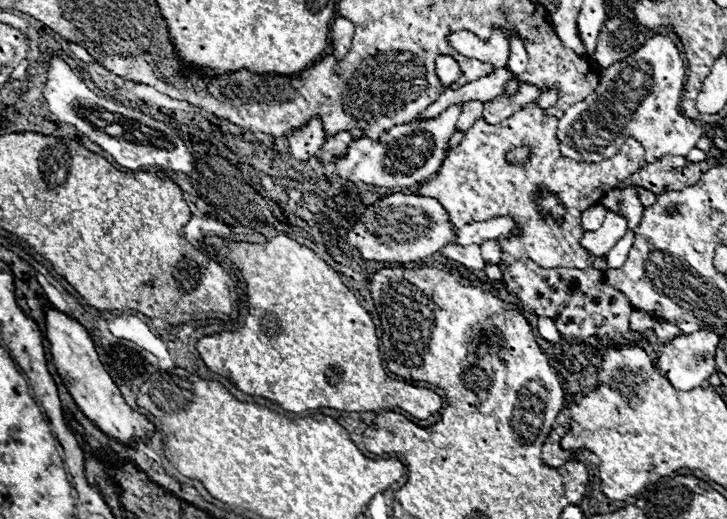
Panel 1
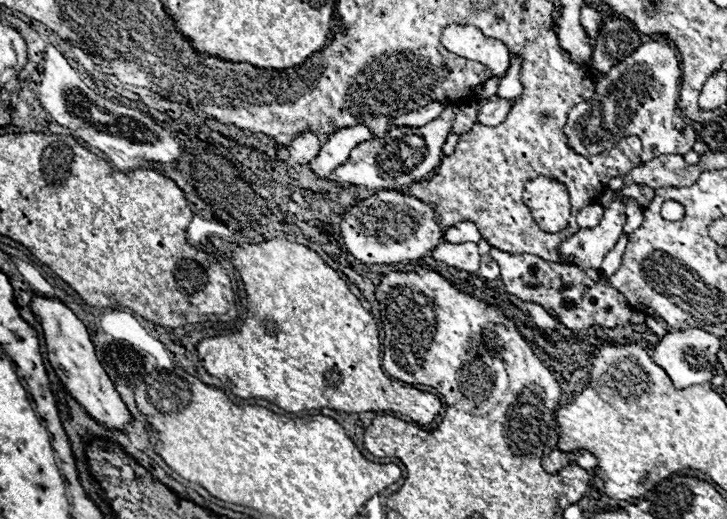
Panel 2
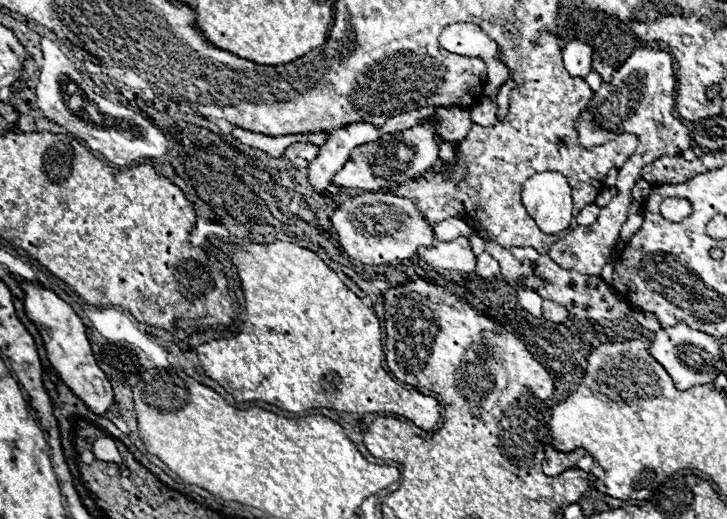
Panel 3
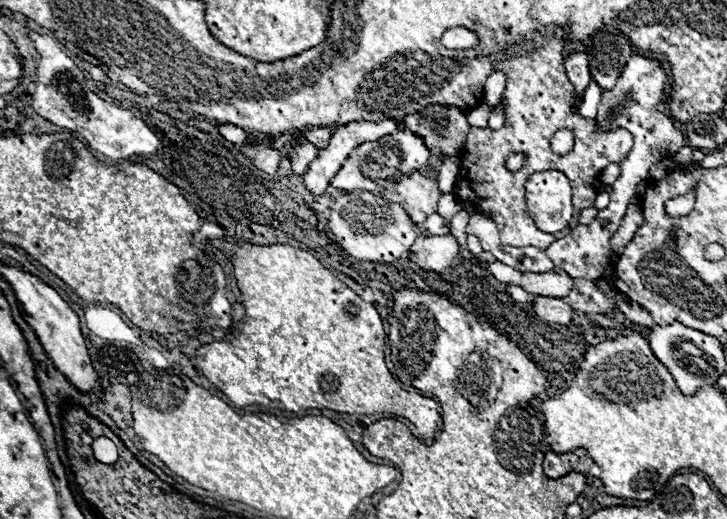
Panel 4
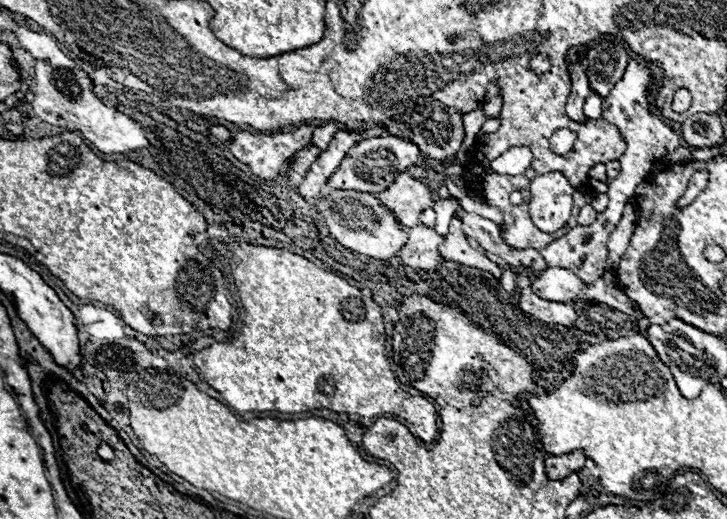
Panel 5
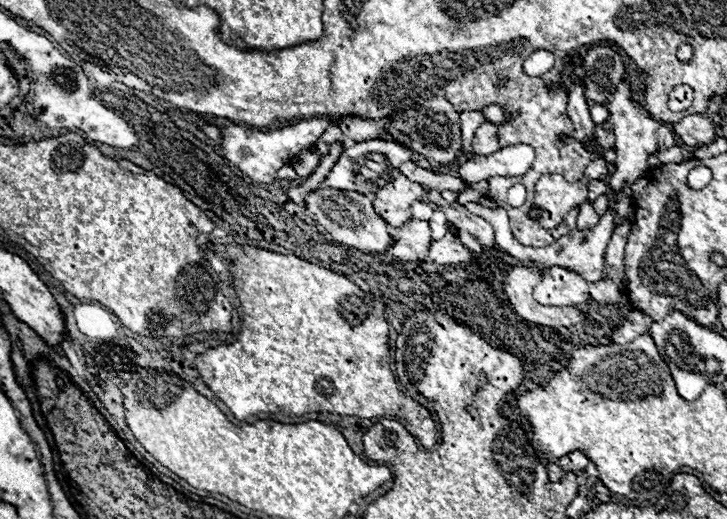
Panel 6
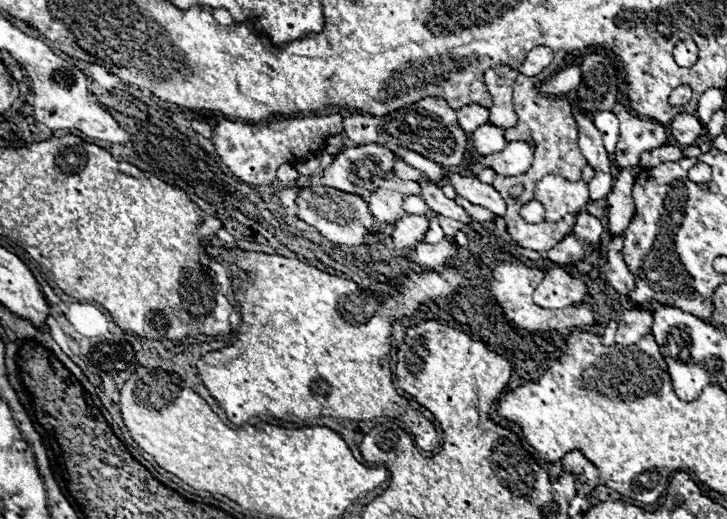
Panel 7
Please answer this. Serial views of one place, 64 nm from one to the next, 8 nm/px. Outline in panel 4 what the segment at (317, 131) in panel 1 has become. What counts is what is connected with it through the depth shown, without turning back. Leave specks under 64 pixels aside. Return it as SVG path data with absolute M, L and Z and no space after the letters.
M304 142L304 144L300 144L300 146L294 146L292 150L290 150L290 162L292 162L292 170L296 172L296 174L304 174L306 170L308 170L308 166L310 166L310 162L314 160L318 156L318 148L316 146L312 146L310 142Z

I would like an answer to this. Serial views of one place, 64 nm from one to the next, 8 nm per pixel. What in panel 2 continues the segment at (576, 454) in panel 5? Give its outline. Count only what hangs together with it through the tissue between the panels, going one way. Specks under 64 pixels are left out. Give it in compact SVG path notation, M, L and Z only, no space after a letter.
M546 446L542 456L542 466L546 472L560 472L566 464L574 462L574 452L562 452L558 446Z

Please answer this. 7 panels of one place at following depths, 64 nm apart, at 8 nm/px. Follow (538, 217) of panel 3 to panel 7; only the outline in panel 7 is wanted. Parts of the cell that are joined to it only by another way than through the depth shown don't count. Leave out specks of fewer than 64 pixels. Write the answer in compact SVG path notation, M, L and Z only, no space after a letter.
M546 174L534 192L534 200L538 200L545 207L545 221L561 220L570 212L580 212L590 202L588 198L588 184L584 180L568 182L562 176Z

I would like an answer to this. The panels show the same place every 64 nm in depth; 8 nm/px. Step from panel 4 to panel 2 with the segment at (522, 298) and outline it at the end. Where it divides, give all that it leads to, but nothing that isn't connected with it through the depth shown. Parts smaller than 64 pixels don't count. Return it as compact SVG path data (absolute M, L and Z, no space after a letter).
M526 302L526 308L528 308L530 316L532 316L532 322L534 322L534 324L544 332L544 334L556 330L558 322L556 322L552 316L548 316L540 306L536 306L534 302Z

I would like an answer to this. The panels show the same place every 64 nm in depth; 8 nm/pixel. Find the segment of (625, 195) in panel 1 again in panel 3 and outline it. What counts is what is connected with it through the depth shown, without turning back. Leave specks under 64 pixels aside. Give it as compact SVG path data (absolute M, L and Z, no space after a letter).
M630 204L630 210L628 210L628 220L626 224L622 226L622 232L620 232L620 242L628 242L630 236L642 226L642 206L640 204Z

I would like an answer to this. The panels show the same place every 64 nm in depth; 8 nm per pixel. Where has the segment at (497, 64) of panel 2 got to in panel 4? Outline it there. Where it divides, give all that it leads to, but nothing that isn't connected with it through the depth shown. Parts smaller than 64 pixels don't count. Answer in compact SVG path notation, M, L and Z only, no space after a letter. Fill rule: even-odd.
M453 27L446 30L441 43L447 49L473 49L479 43L478 36L465 27ZM494 70L488 80L486 80L486 86L484 86L484 100L494 108L500 100L502 100L502 94L504 94L504 86L506 86L506 76L502 70Z

